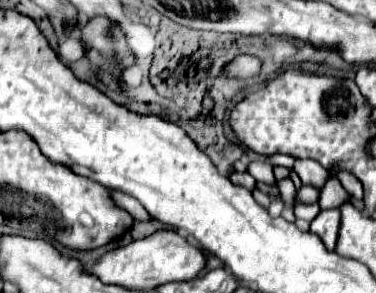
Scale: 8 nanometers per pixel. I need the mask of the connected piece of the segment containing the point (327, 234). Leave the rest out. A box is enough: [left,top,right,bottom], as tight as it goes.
[310,210,340,252]

